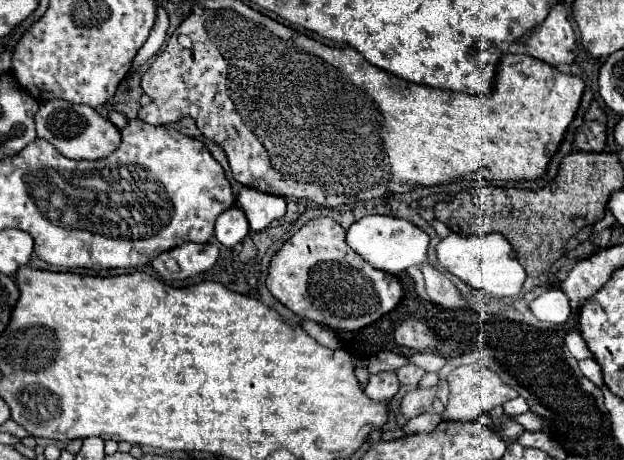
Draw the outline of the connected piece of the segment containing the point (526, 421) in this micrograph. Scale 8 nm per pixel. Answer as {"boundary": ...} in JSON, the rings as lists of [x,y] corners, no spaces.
{"boundary":[[[528,411],[524,414],[513,417],[519,422],[525,429],[541,431],[543,428],[543,420],[536,414]]]}

